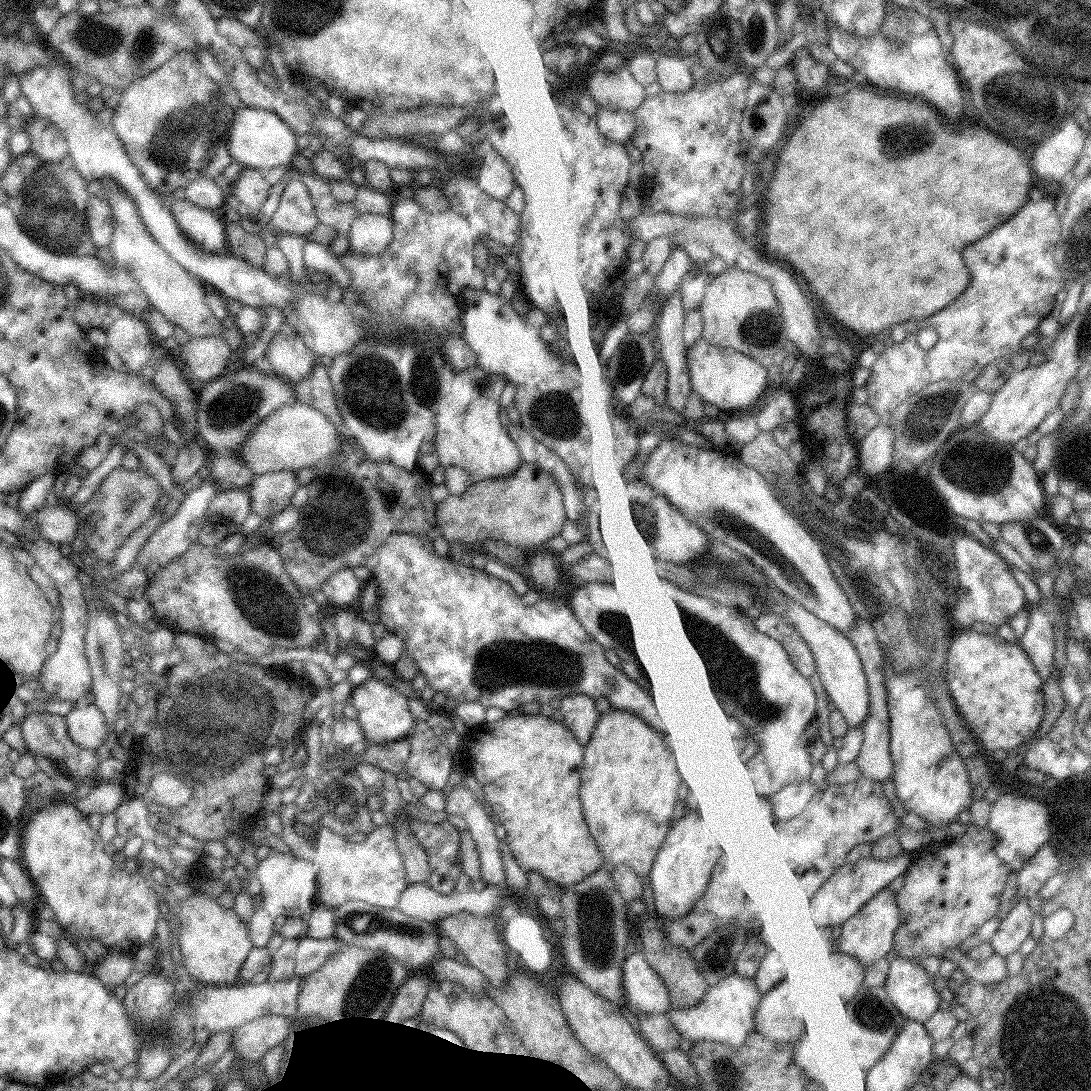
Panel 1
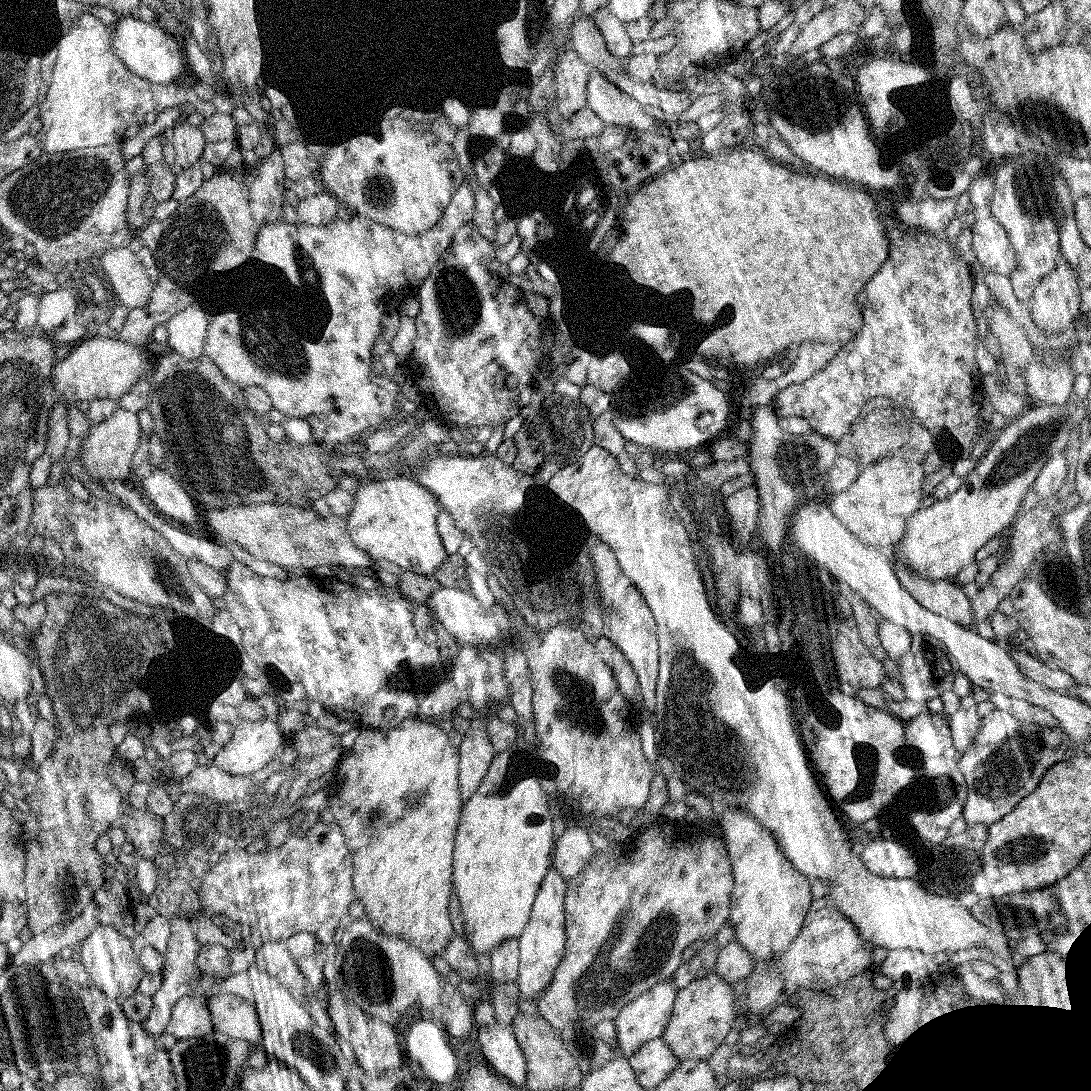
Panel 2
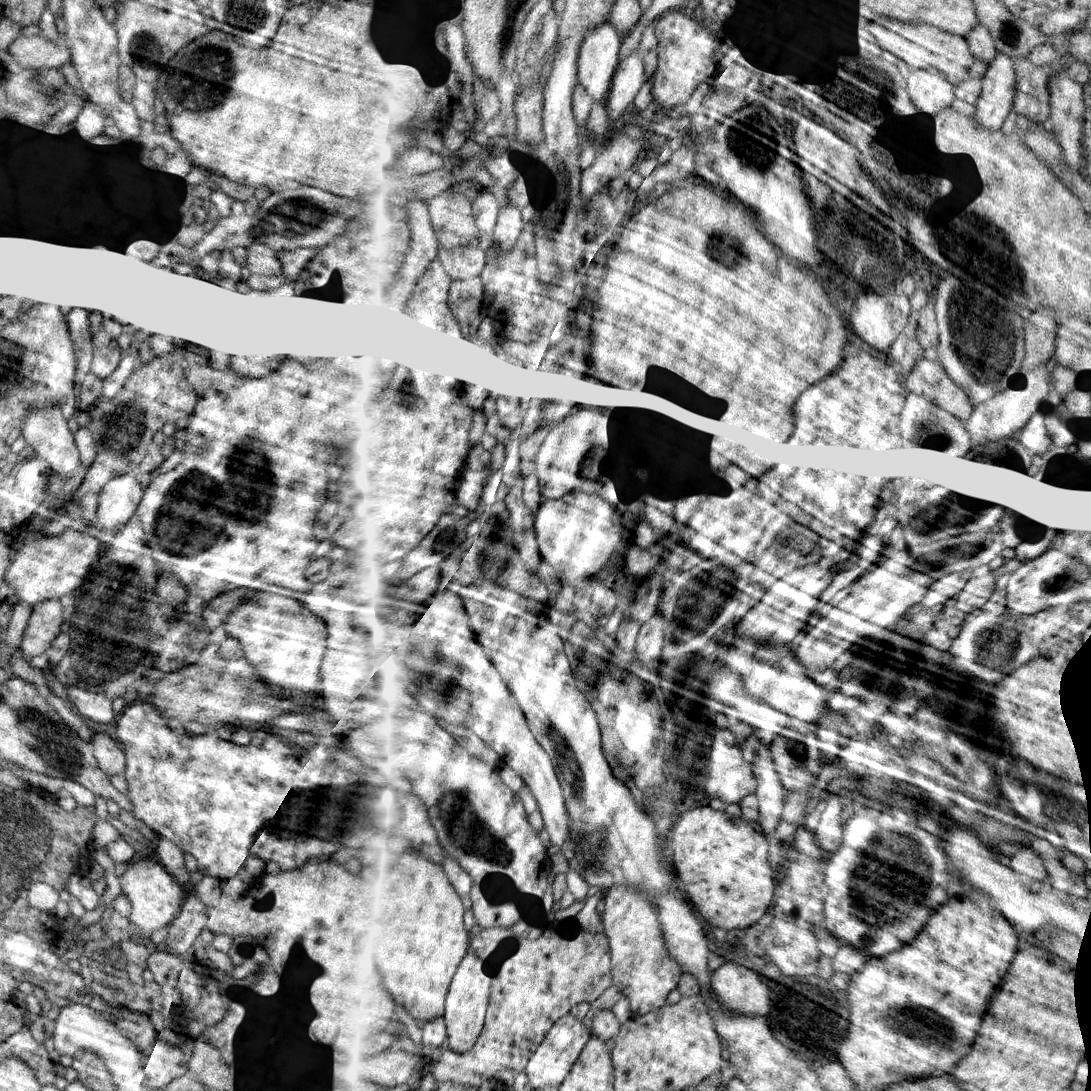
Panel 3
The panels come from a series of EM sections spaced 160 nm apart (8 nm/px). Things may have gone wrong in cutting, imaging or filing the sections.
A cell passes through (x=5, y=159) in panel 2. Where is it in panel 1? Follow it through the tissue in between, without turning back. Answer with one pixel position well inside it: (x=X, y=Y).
(x=102, y=222)

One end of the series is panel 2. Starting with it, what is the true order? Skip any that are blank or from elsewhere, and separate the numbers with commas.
2, 3, 1

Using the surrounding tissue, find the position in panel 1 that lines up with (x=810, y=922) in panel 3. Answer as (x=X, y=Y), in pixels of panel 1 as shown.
(x=1078, y=726)

